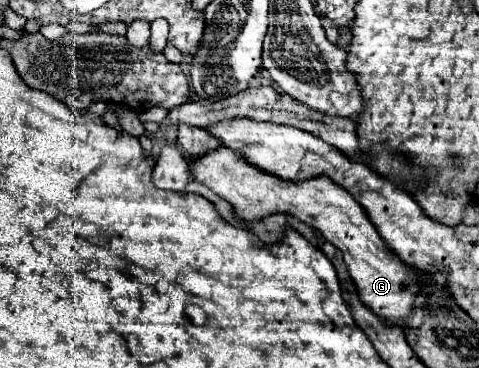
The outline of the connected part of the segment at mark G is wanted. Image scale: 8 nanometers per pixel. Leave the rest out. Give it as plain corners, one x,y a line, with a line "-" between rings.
219,146
205,156
191,158
189,168
197,182
205,184
215,194
233,204
237,214
245,220
263,218
273,212
285,212
307,222
343,252
349,276
353,278
363,304
367,304
387,324
403,326
411,316
413,300
417,296
415,278
407,274
407,270
403,270
403,262
389,252
385,240
379,236
359,202
355,202
355,198
331,178
315,176
303,182
289,182
249,164
243,154
229,150
227,146

